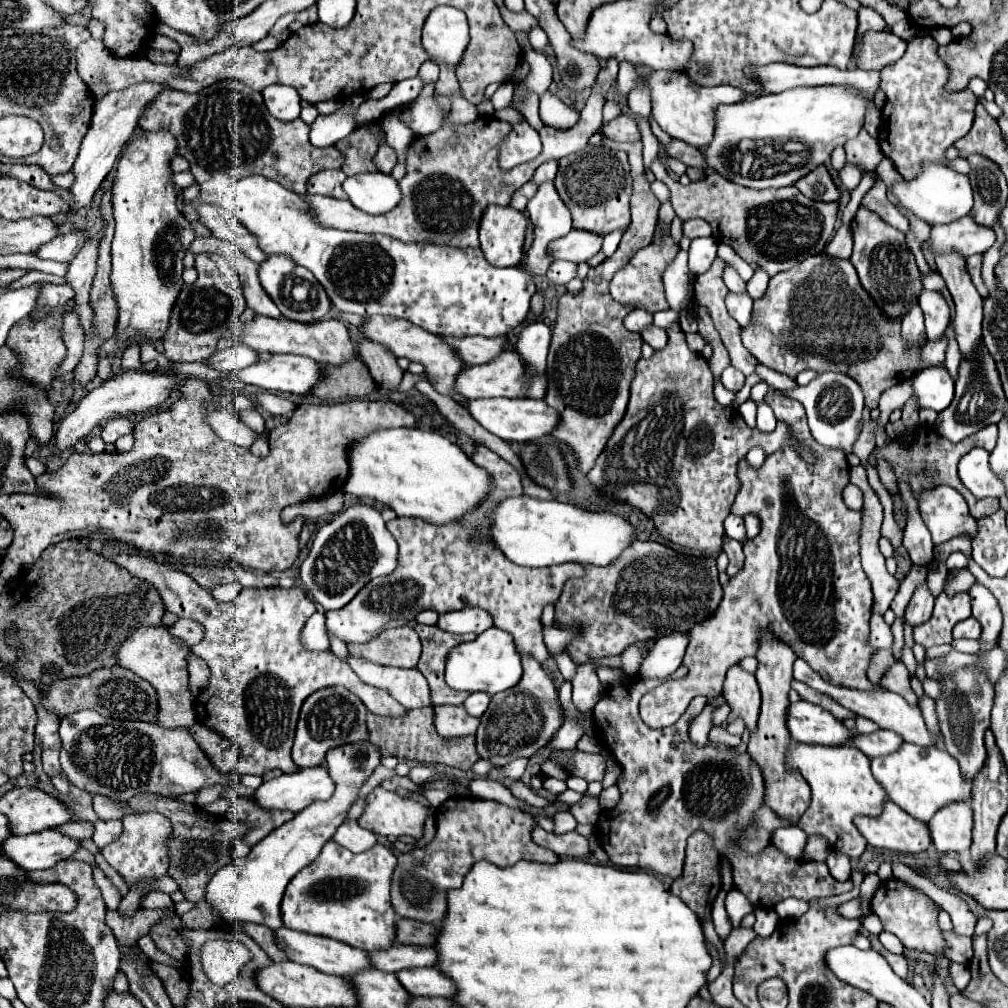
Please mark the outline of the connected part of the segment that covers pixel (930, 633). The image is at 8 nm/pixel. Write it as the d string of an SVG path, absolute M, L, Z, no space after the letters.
M940 594L934 604L934 614L928 620L928 624L920 624L920 628L914 628L914 640L916 644L922 644L924 648L936 646L936 644L950 644L952 642L952 628L972 615L969 594L958 594L954 598L948 598L946 594Z

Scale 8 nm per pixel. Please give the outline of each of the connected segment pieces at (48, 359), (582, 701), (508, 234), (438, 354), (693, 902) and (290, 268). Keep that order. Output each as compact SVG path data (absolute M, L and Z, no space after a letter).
M30 316L16 322L8 334L8 340L6 340L6 346L10 346L18 358L20 358L20 366L12 372L14 376L20 376L20 378L26 378L28 382L34 382L34 384L40 384L44 386L46 390L52 388L52 382L54 382L54 372L60 364L60 360L66 356L66 346L62 342L62 336L60 336L60 322L56 316L48 316L40 322L34 322Z
M612 656L612 658L600 658L588 664L580 664L576 668L574 678L570 680L572 684L572 702L580 712L592 712L592 708L596 706L596 702L602 696L602 684L598 680L596 670L598 668L620 668L622 660L620 656Z
M488 206L480 222L480 248L492 266L518 266L528 218L510 206Z
M370 316L368 324L364 326L362 330L370 340L376 340L380 344L384 344L396 358L408 358L412 362L420 362L424 366L424 372L428 376L428 382L434 386L436 392L444 394L444 396L450 396L452 400L456 400L458 404L464 404L468 402L468 398L464 396L456 396L454 392L454 382L456 382L456 376L462 372L464 364L462 360L456 356L454 348L450 344L446 344L440 336L408 322L408 320L402 320L402 318L392 318L392 316Z
M698 830L694 836L688 838L688 848L686 848L686 864L684 864L684 874L672 882L672 894L680 896L684 904L688 904L700 918L710 916L712 902L720 890L720 854L716 852L712 838Z
M268 256L266 262L260 264L260 282L268 296L276 302L282 316L296 322L316 322L322 320L330 308L332 302L324 290L324 286L314 278L314 274L302 266L296 266L286 256Z

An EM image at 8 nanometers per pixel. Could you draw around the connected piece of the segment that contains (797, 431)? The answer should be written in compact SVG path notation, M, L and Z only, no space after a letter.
M774 398L770 402L770 408L774 410L776 420L784 422L790 428L790 444L798 442L800 446L810 448L816 460L812 464L806 462L800 452L788 444L782 450L770 454L758 470L752 470L746 460L740 462L738 478L742 482L742 488L732 506L732 514L756 514L762 522L762 530L756 538L744 544L744 568L734 578L730 578L728 586L724 586L724 598L716 614L692 628L684 656L684 666L688 666L690 674L684 680L666 680L640 700L640 718L650 728L672 726L686 712L694 696L706 696L712 700L714 696L722 694L726 670L738 660L754 656L758 652L756 648L760 644L760 634L766 630L784 644L788 644L796 652L796 656L806 660L808 666L816 670L826 682L856 690L880 688L880 684L872 684L866 678L866 666L870 662L870 656L874 654L874 650L866 646L866 638L870 632L868 622L872 612L872 588L860 564L858 538L862 528L862 514L858 510L850 510L842 500L842 490L848 484L846 456L836 450L824 450L812 440L804 416L804 406L800 402Z

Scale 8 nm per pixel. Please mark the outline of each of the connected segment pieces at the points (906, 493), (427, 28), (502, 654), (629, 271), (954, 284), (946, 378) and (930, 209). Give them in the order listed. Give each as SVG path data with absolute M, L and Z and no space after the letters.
M902 482L900 490L902 490L904 500L908 502L908 512L910 512L908 524L906 524L906 530L904 530L904 548L908 550L910 560L916 566L926 566L934 560L934 554L932 554L934 544L932 544L932 538L930 538L930 532L920 518L920 512L918 512L916 500L912 498L910 486L906 482Z
M438 6L430 12L422 32L422 46L432 62L444 62L454 70L460 64L468 42L468 20L464 12L452 6Z
M496 626L482 632L476 640L456 646L450 652L446 662L446 682L454 690L498 694L502 690L514 688L520 682L520 678L522 678L522 664L520 664L520 654L516 652L512 634Z
M666 234L662 244L650 244L636 252L636 256L620 270L610 282L610 294L616 302L632 306L632 308L644 308L648 312L658 312L658 310L668 310L668 302L664 298L664 284L662 284L662 272L668 266L668 262L674 258L674 252L678 248L674 246L672 238Z
M950 252L950 254L936 254L934 260L936 260L938 272L946 280L946 286L956 304L956 314L954 314L952 322L954 322L956 340L960 344L960 350L962 350L962 354L972 354L978 348L980 336L982 336L982 298L970 280L970 274L966 270L966 258L958 252Z
M944 366L922 370L914 378L914 398L920 408L944 410L954 398L954 380Z
M942 162L942 164L924 164L924 172L916 180L896 182L892 190L894 190L896 198L902 202L902 206L906 206L920 220L924 220L932 226L948 224L952 220L958 220L958 218L970 214L972 204L974 204L972 188L968 184L968 176L950 170L946 166L946 162Z

